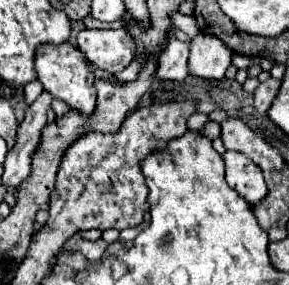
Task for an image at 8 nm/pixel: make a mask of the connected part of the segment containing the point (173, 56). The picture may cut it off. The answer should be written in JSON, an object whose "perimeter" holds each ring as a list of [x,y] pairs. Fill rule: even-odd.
{"perimeter":[[[171,36],[169,44],[159,56],[159,66],[157,66],[159,78],[183,82],[189,74],[187,60],[189,60],[189,42],[181,42],[175,36]]]}

